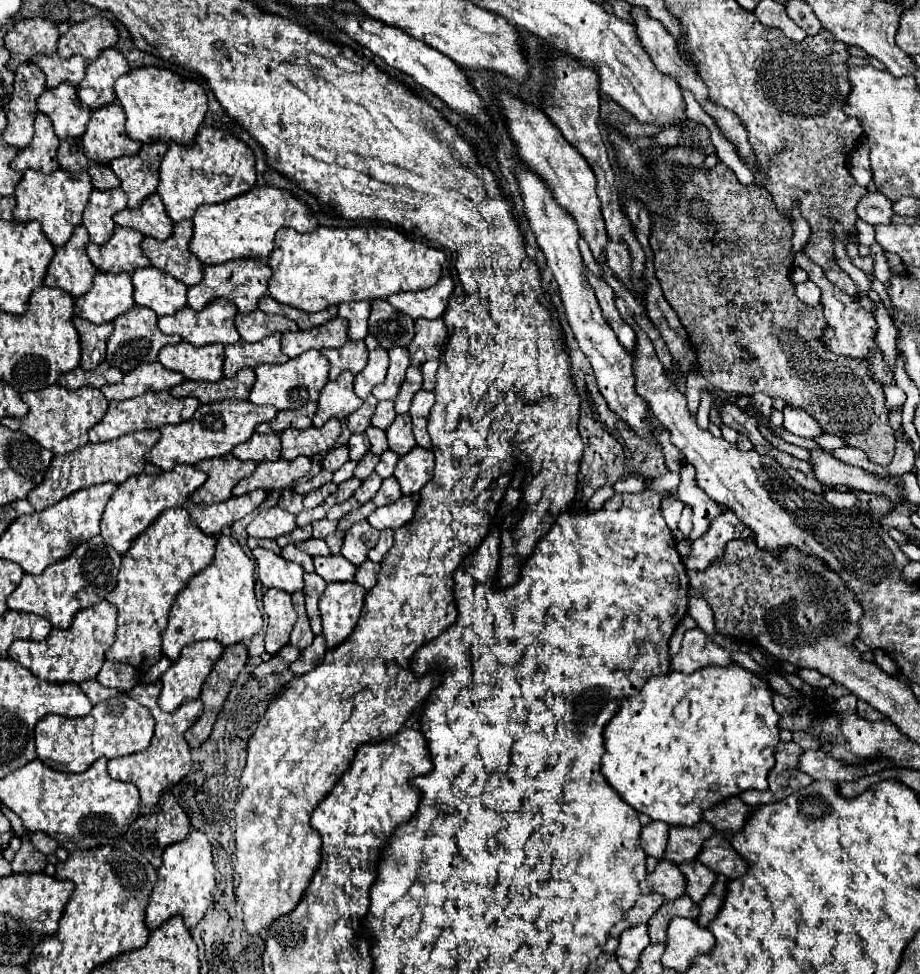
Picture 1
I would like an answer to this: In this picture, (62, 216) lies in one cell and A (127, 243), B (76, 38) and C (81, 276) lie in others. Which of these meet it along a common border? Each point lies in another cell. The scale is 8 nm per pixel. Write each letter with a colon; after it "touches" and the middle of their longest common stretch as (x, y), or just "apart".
A: apart
B: apart
C: touches (70, 236)

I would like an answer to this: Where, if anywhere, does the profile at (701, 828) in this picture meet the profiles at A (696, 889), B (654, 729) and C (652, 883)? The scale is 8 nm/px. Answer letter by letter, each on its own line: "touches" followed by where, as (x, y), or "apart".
A: touches (687, 861)
B: touches (685, 826)
C: touches (670, 861)

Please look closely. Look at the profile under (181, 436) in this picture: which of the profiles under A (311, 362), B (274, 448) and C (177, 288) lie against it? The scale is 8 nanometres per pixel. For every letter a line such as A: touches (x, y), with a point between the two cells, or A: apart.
A: touches (262, 405)
B: touches (243, 442)
C: apart

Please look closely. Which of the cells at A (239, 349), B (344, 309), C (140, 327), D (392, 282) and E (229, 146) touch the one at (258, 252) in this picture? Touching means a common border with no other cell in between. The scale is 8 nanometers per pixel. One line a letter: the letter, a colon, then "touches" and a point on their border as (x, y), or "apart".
A: apart
B: apart
C: apart
D: touches (291, 229)
E: touches (222, 202)

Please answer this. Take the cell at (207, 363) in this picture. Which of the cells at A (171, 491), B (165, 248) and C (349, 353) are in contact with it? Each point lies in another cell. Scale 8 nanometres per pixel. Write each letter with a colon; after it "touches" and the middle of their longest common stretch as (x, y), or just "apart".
A: apart
B: apart
C: apart

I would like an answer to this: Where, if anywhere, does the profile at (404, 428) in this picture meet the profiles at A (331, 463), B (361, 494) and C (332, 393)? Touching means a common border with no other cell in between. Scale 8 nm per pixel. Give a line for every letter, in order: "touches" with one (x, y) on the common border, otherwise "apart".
A: apart
B: apart
C: apart

